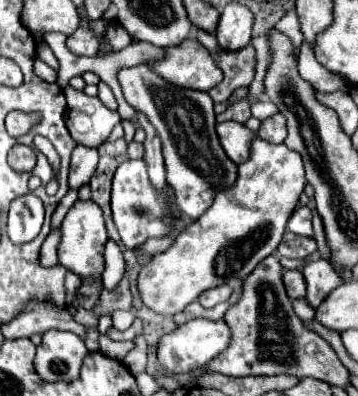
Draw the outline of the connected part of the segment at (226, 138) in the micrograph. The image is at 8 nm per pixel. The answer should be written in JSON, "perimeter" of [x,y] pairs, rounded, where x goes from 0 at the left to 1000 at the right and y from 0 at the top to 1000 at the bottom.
{"perimeter":[[[665,308],[603,313],[603,333],[615,343],[620,374],[659,414],[670,414],[670,409],[682,409],[682,399],[693,399],[704,348],[721,348],[721,338],[709,328],[687,323],[682,313],[665,313]]]}

